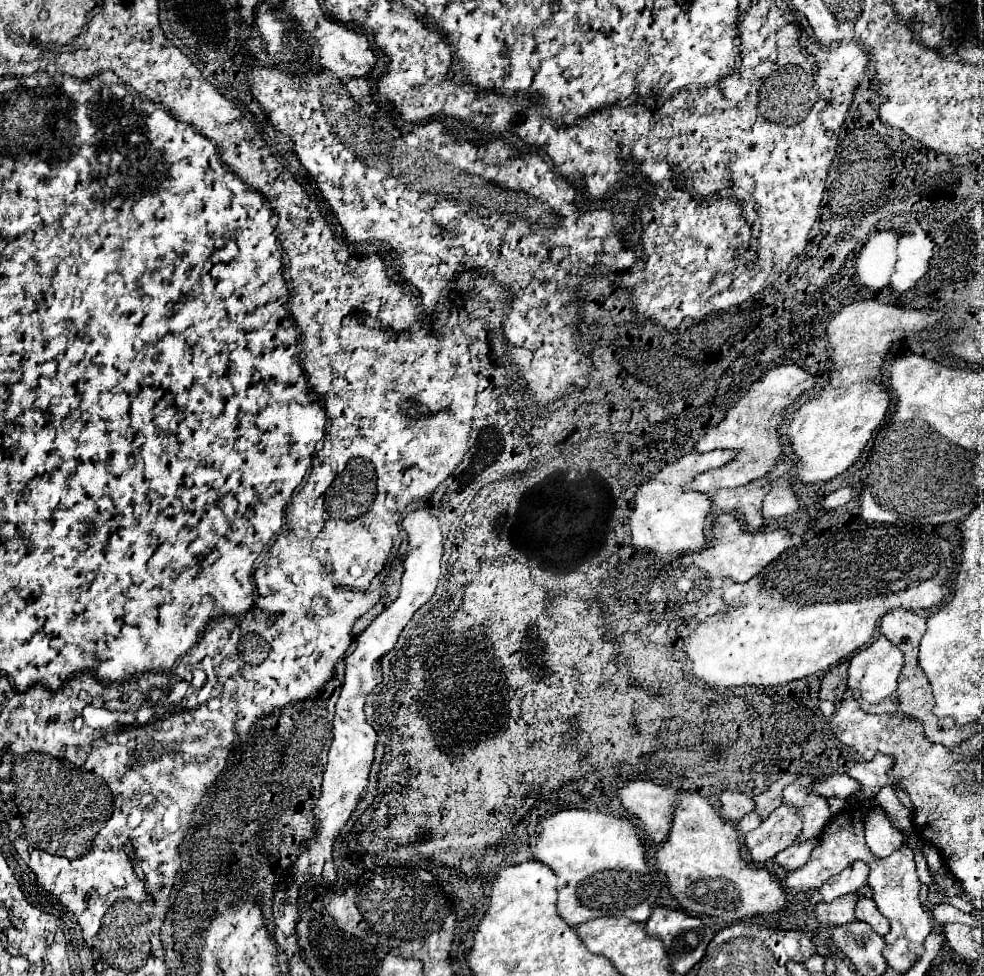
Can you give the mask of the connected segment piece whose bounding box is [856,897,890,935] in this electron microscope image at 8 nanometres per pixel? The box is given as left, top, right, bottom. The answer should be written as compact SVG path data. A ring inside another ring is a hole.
M860 897L858 905L856 905L856 919L866 921L880 935L886 935L890 931L888 919L878 911L878 907L874 905L874 901L868 899L868 897Z

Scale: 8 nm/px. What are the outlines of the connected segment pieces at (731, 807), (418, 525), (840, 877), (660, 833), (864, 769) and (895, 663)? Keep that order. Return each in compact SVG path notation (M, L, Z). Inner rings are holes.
M724 791L720 797L720 813L728 821L740 821L744 815L752 813L756 809L756 803L744 795L744 793L734 793L734 791Z
M426 509L408 513L406 519L402 521L404 531L408 533L408 553L404 561L404 575L402 575L402 585L400 585L400 595L398 599L384 609L372 623L370 627L356 639L356 649L354 653L346 659L346 679L344 687L340 693L340 699L336 703L336 715L334 715L334 739L330 745L328 753L328 765L324 771L324 783L322 783L322 793L316 801L322 817L322 827L320 833L334 833L336 837L340 835L340 829L346 825L350 819L352 811L356 809L358 801L366 793L368 787L368 775L370 767L374 761L374 749L378 735L372 729L372 725L366 721L364 715L364 703L368 693L382 683L382 665L380 659L390 653L402 629L406 623L412 619L412 615L426 603L436 591L438 577L440 577L440 559L442 559L442 533L438 519L428 513Z
M854 861L854 865L846 867L844 871L840 871L838 875L830 877L822 887L820 887L820 895L824 897L824 901L834 901L836 897L848 895L858 891L868 877L868 865L864 861Z
M630 781L618 791L618 797L626 811L638 819L638 825L644 825L646 837L662 843L666 841L672 825L678 793L682 791L660 787L652 781Z
M876 755L872 761L860 761L860 763L856 763L848 771L848 775L854 777L860 783L862 793L858 791L854 795L854 799L862 803L866 799L876 797L876 793L884 785L896 785L896 783L900 783L900 779L894 779L890 775L892 769L894 769L894 759L890 755Z
M882 635L850 659L848 689L860 691L868 703L880 703L898 687L904 655Z

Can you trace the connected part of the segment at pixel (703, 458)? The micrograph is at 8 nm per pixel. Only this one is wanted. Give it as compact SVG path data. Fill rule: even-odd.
M710 451L710 453L690 453L690 455L684 455L682 459L678 459L676 463L672 463L672 465L666 465L660 473L656 473L656 477L650 481L650 483L646 483L646 485L642 485L640 489L638 489L638 493L636 493L636 499L634 499L634 507L632 507L632 517L630 517L630 527L632 527L632 545L642 545L642 547L652 547L652 545L662 545L664 547L664 539L668 537L668 527L670 525L674 525L674 529L672 529L672 541L668 543L668 551L666 553L698 553L698 551L702 551L704 547L706 547L706 533L704 533L704 529L706 529L706 519L708 519L708 513L710 513L710 509L712 509L712 501L710 501L710 495L706 495L706 493L698 493L698 491L684 491L682 487L686 485L686 483L690 483L696 475L700 475L700 473L706 473L706 471L710 471L710 469L718 469L720 465L726 465L726 463L730 463L732 459L736 457L736 453L734 451ZM680 523L684 523L682 527L686 529L686 531L682 531L682 541L680 541L680 533L676 533L676 529L680 527Z

